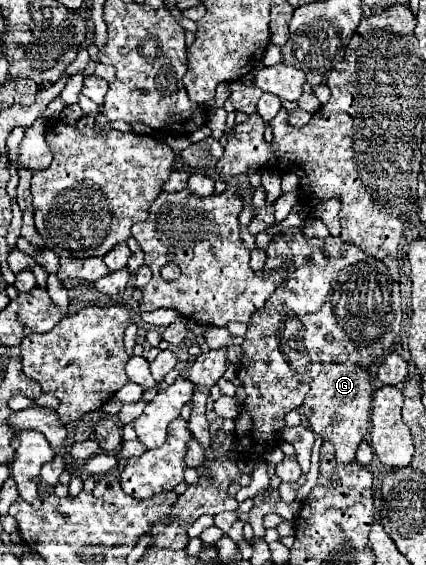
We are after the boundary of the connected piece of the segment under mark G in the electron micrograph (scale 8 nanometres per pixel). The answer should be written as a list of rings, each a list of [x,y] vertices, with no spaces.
[[[333,362],[311,380],[311,390],[307,392],[301,412],[309,420],[313,432],[323,440],[335,446],[335,458],[339,466],[347,466],[355,462],[357,446],[363,442],[369,430],[369,410],[371,410],[371,396],[373,386],[369,382],[367,370],[359,368],[351,362]]]

